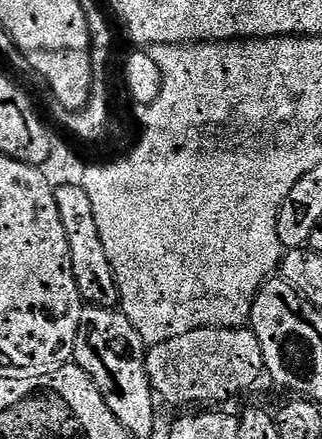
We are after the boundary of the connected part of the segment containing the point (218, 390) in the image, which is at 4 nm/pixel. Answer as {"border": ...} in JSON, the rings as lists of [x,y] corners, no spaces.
{"border":[[[250,327],[242,328],[202,328],[201,330],[193,330],[189,334],[181,334],[177,338],[169,338],[169,342],[161,342],[160,344],[150,345],[145,352],[146,372],[150,380],[150,386],[156,393],[164,392],[165,395],[171,396],[171,400],[175,404],[205,404],[201,406],[211,406],[214,400],[227,400],[230,396],[235,396],[238,392],[243,392],[246,388],[251,388],[259,380],[259,375],[264,375],[263,355],[261,354],[261,342],[257,342],[254,332]]]}

